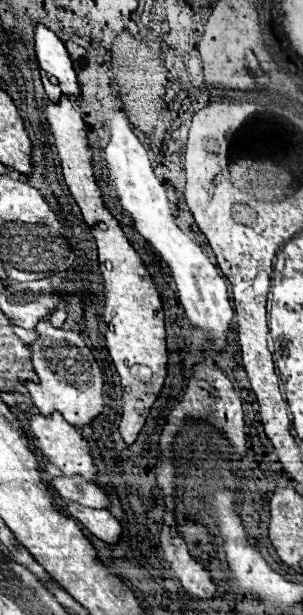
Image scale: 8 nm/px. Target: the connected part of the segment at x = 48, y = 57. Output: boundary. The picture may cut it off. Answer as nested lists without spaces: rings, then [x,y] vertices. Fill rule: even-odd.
[[[35,22],[35,56],[41,70],[41,82],[51,102],[57,102],[61,94],[79,96],[77,76],[73,62],[63,42],[41,22]]]

